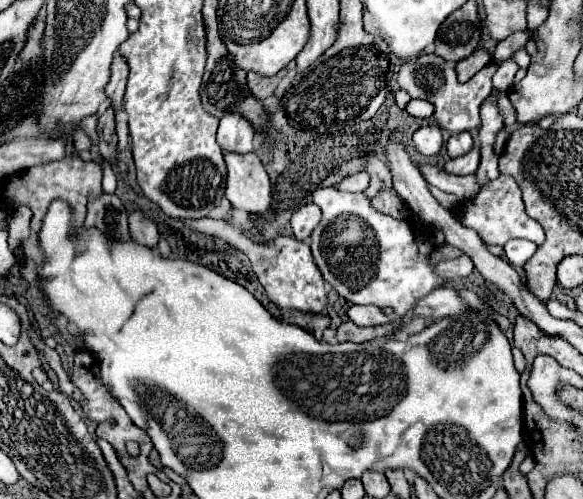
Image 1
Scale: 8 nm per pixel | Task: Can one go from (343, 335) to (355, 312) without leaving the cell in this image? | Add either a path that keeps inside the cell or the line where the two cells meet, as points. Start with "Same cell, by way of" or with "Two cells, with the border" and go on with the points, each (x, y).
Two cells, with the border (349, 319), (352, 322), (354, 322), (356, 326), (361, 327), (383, 326), (384, 324), (389, 324), (393, 322)

